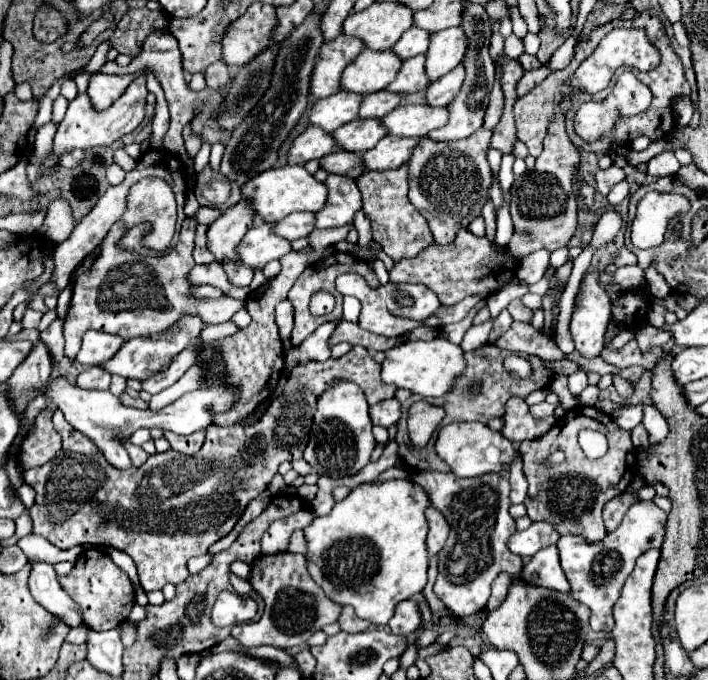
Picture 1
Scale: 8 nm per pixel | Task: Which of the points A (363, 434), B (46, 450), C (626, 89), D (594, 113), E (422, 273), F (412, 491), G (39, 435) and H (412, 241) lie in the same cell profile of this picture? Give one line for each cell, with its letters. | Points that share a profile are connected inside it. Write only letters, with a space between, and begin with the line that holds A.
A
B G
C D
E
F
H

